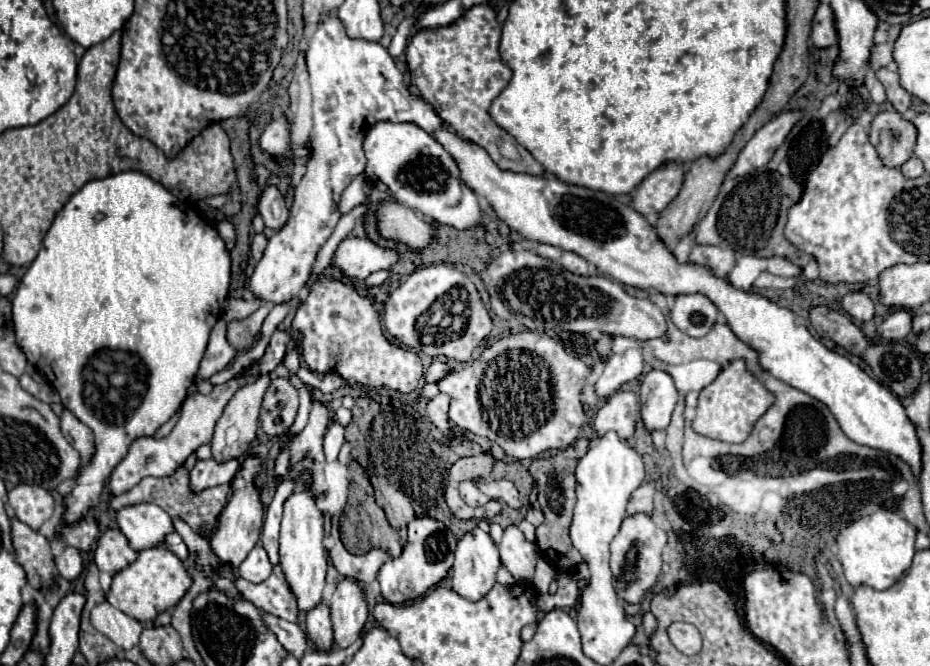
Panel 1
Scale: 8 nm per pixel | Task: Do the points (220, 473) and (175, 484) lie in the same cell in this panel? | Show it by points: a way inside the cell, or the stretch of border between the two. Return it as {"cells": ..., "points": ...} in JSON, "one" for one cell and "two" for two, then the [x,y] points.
{"cells":"two","points":[[190,472],[190,487],[191,490],[194,491],[203,491],[210,487],[220,486],[221,484],[230,485]]}

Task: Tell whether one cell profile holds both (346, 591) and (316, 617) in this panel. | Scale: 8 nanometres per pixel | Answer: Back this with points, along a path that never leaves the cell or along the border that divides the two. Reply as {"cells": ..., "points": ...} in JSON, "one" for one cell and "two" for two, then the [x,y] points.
{"cells":"two","points":[[327,598],[328,605],[330,606],[330,617],[332,620],[335,647]]}

